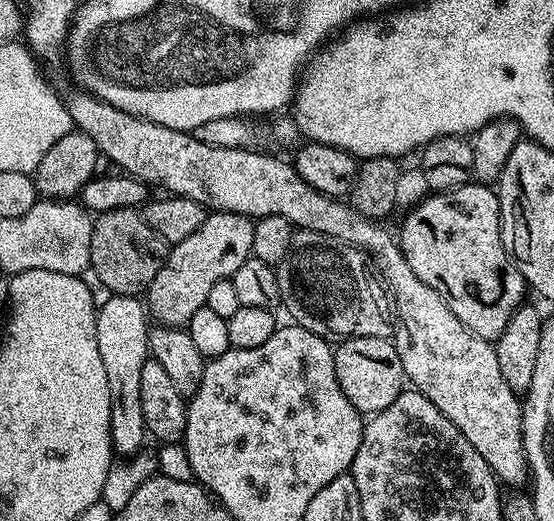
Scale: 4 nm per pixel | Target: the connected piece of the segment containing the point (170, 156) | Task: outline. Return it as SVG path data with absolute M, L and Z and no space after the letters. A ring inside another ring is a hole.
M85 96L83 98L84 98L83 100L77 100L77 101L74 102L74 104L70 103L68 105L69 113L71 114L71 118L73 119L74 129L76 129L76 131L82 132L83 134L87 134L87 138L91 138L91 142L95 142L95 146L97 147L98 153L100 153L100 155L102 157L104 157L104 159L105 159L105 156L106 156L106 158L109 159L111 163L118 164L118 166L121 167L121 168L118 168L118 169L120 169L120 171L122 173L124 173L124 175L133 176L137 180L143 180L143 181L145 181L146 185L149 185L149 186L153 186L153 184L162 184L162 186L165 187L166 190L167 190L167 191L165 191L166 193L172 194L174 196L186 196L187 199L193 200L197 204L202 204L202 206L204 206L207 210L212 210L214 212L234 212L235 214L239 214L240 216L247 216L247 217L250 217L250 218L260 218L260 217L267 216L267 215L279 215L279 216L282 216L283 218L285 218L287 220L287 222L292 224L294 229L304 230L304 231L307 231L307 232L319 232L319 233L321 233L322 236L330 236L332 240L336 240L336 241L338 241L338 242L340 242L340 243L342 243L346 246L352 246L352 247L364 250L367 253L370 261L372 261L372 263L376 266L376 269L380 272L380 275L382 277L384 277L384 279L387 281L388 287L391 289L392 295L395 297L395 316L396 316L396 319L399 321L399 327L396 329L396 332L395 332L395 343L397 345L397 353L399 354L399 358L401 359L401 365L403 366L403 370L405 371L406 381L408 381L408 383L410 385L412 385L412 387L414 389L416 389L416 391L421 392L428 399L430 399L431 402L433 402L435 404L435 406L437 406L439 408L439 410L441 410L443 412L443 414L445 414L447 416L447 418L449 418L451 420L451 422L453 422L455 424L455 426L457 426L459 428L459 430L461 430L463 432L463 435L464 435L464 437L467 438L468 442L471 442L471 445L475 446L475 450L479 450L480 457L482 457L484 459L484 461L487 462L487 465L490 466L491 470L494 472L495 476L497 477L497 479L500 481L500 483L502 485L507 486L507 484L521 484L521 483L524 482L525 478L527 480L527 477L530 475L531 471L530 471L530 468L529 468L529 459L528 459L528 457L525 456L525 443L523 442L523 434L521 433L521 410L522 410L523 406L522 406L522 403L519 401L518 395L516 393L513 393L511 388L509 386L507 386L507 382L504 381L504 379L503 379L503 374L500 373L500 371L499 371L499 358L497 357L496 347L494 347L494 345L492 343L490 343L490 341L484 340L483 338L479 338L477 335L475 335L474 332L472 332L471 330L467 330L467 326L463 326L463 322L459 322L459 318L455 318L455 314L451 314L451 310L447 306L447 302L443 302L443 298L440 296L440 294L438 292L436 292L435 290L431 290L431 286L427 286L426 284L424 284L424 282L422 282L422 280L420 278L415 278L415 270L411 270L411 266L407 266L407 258L401 252L401 245L395 239L394 233L393 233L393 236L392 236L392 234L389 233L387 229L381 228L381 227L385 227L385 226L380 226L378 223L375 223L372 220L366 220L366 219L362 218L360 215L358 215L357 212L353 211L352 207L349 207L346 203L343 203L340 199L334 198L332 196L325 196L319 190L315 190L311 186L307 186L307 184L305 182L303 182L303 180L301 178L299 178L297 172L294 171L292 163L290 163L290 161L288 159L280 160L279 157L277 157L277 156L268 156L268 154L265 153L265 152L252 152L252 150L251 150L252 147L249 147L249 146L246 146L246 147L243 147L243 148L224 148L223 146L213 146L211 144L208 144L207 142L203 142L193 132L180 132L179 130L171 130L167 126L159 126L155 122L147 122L146 120L139 119L138 116L132 116L131 114L127 114L123 110L119 110L115 106L111 106L110 104L107 104L107 103L103 102L102 100L98 100L96 98L92 98L92 97L89 97L89 96Z

